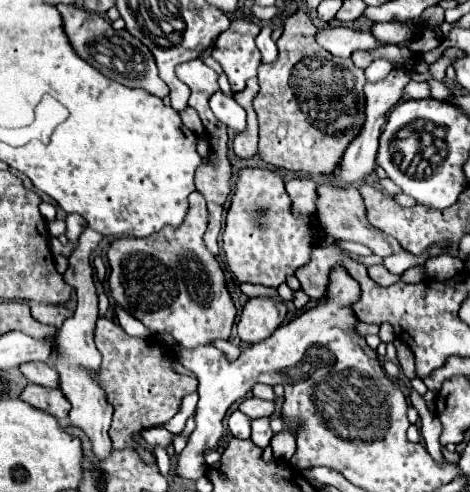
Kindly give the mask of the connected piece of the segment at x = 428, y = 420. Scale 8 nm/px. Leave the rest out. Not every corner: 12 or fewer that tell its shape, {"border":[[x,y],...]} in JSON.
{"border":[[409,388],[411,404],[417,408],[419,430],[427,452],[437,462],[441,456],[441,422],[427,410],[423,396]]}

